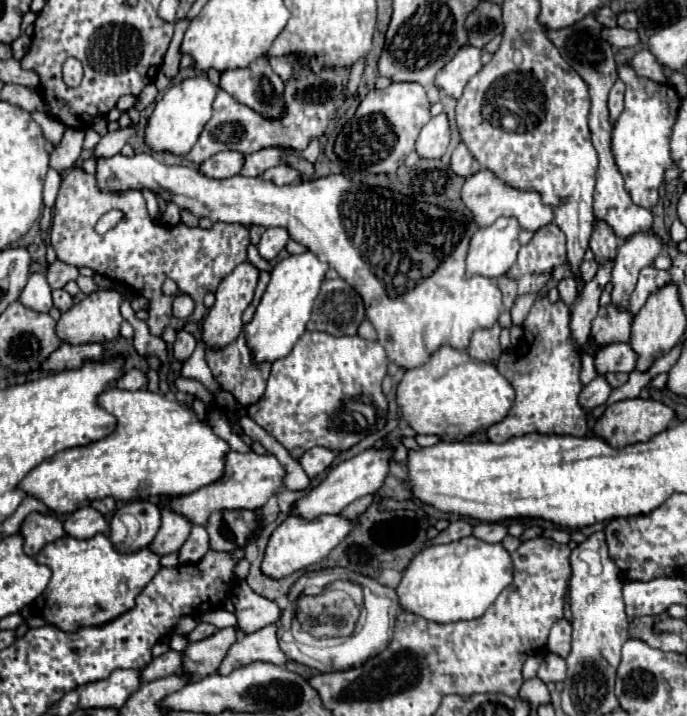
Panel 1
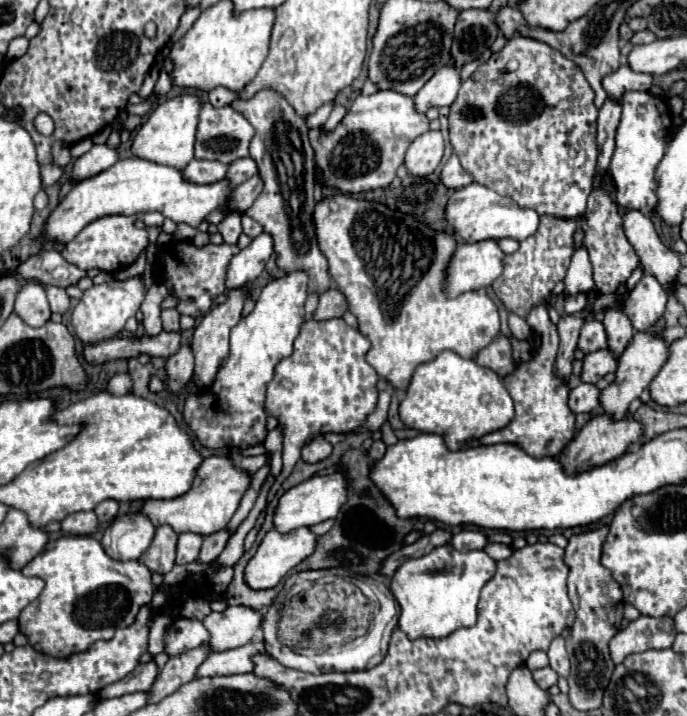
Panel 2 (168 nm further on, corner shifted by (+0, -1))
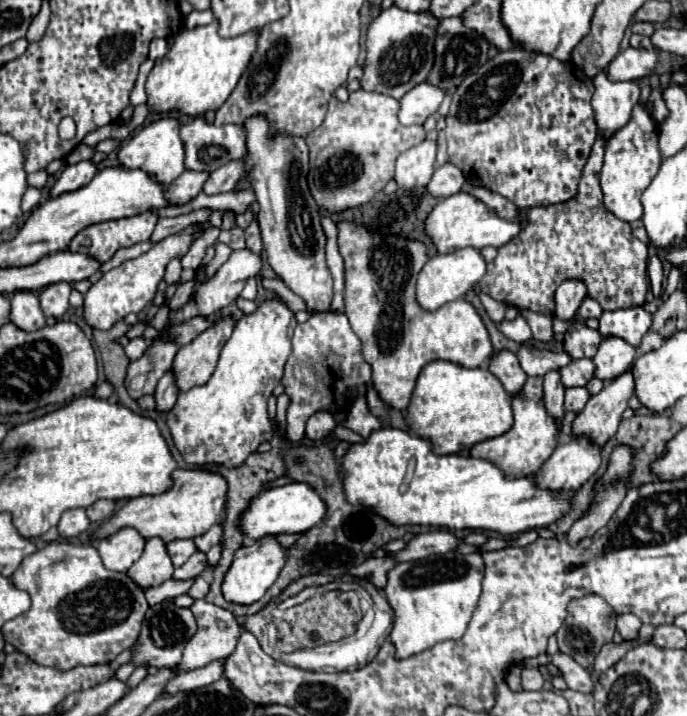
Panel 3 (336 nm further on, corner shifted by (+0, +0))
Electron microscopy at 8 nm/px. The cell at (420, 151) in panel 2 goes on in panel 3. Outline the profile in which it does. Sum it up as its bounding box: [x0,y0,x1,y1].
[394,141,436,189]

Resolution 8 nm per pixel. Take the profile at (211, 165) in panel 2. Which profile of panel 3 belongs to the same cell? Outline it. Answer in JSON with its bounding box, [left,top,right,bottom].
[164,171,208,205]

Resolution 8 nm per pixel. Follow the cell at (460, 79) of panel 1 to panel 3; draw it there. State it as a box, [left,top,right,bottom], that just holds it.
[398,83,444,125]

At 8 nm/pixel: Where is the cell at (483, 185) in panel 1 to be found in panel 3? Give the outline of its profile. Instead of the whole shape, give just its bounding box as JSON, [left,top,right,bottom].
[424,191,522,253]

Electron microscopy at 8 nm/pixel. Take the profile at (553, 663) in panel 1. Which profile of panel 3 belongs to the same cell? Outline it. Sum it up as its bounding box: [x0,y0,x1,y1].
[522,669,544,691]

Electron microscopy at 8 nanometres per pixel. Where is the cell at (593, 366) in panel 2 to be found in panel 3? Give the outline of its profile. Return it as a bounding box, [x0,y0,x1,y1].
[558,359,594,387]

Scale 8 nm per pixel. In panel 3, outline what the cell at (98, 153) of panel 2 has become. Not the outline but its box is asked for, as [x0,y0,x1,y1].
[50,161,96,197]

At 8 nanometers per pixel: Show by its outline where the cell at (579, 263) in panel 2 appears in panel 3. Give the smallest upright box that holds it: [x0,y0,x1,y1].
[554,281,586,321]

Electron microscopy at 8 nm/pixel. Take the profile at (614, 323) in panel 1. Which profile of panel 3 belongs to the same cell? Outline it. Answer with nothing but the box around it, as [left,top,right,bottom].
[564,319,602,359]

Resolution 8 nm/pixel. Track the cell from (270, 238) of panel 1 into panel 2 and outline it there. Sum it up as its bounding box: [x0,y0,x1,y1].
[226,232,274,288]

